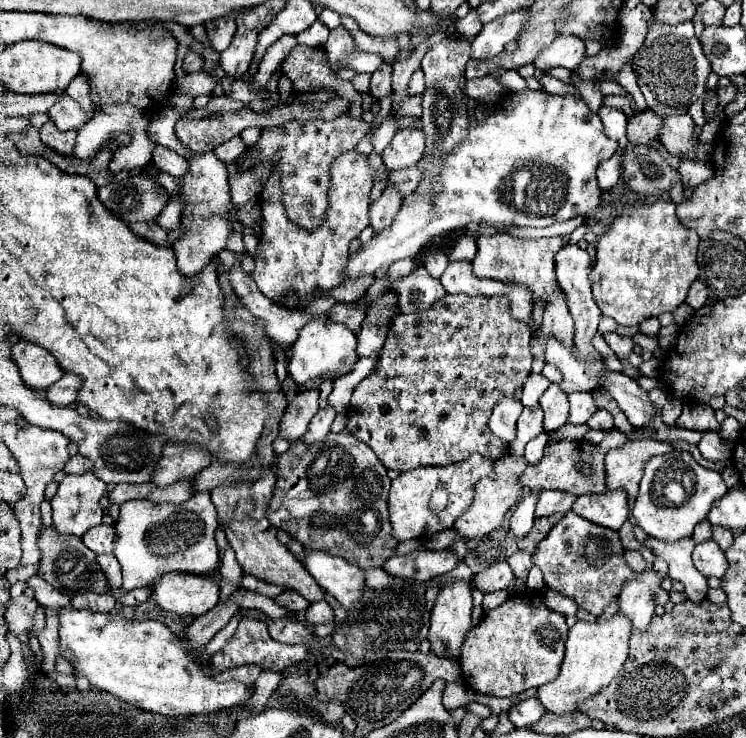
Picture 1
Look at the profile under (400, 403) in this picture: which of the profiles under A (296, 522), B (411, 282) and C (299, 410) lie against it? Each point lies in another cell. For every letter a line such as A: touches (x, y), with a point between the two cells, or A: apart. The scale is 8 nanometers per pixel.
A: touches (369, 448)
B: touches (424, 310)
C: apart

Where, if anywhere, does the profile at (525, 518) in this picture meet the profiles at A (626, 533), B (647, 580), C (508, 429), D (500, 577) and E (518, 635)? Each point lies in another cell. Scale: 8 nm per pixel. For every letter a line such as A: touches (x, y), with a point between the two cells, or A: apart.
A: apart
B: apart
C: apart
D: apart
E: apart

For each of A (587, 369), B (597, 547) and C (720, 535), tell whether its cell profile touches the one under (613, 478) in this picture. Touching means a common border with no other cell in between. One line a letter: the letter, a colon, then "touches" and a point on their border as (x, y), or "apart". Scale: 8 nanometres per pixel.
A: apart
B: apart
C: apart

